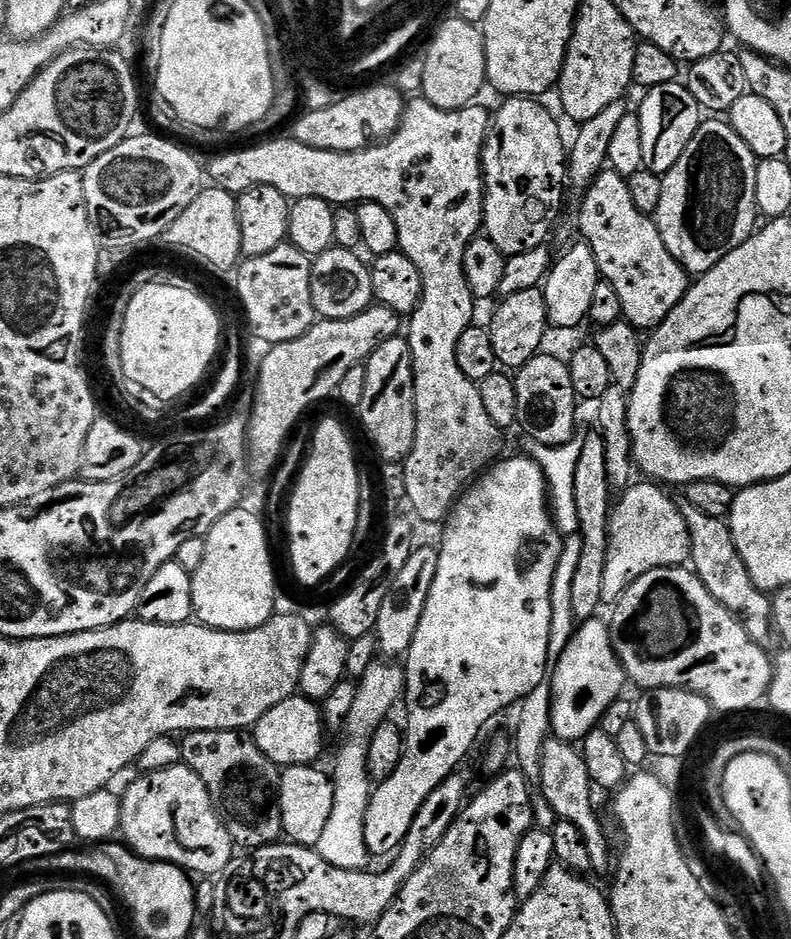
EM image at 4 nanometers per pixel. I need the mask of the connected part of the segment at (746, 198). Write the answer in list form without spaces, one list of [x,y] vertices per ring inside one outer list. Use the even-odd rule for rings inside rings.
[[[708,118],[690,138],[690,146],[662,177],[662,198],[654,217],[666,250],[684,268],[699,278],[706,275],[726,254],[738,250],[757,231],[756,165],[758,158],[738,138],[732,125]]]

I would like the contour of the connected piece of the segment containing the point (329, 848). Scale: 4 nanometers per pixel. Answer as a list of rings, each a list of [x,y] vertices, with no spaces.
[[[377,662],[366,670],[366,674],[358,680],[358,699],[350,709],[350,718],[346,722],[346,733],[349,740],[340,748],[336,756],[336,769],[330,775],[334,786],[334,810],[330,810],[330,818],[326,818],[326,830],[322,830],[322,838],[318,838],[316,851],[330,866],[338,866],[342,870],[364,870],[369,867],[370,857],[366,850],[364,823],[366,822],[366,806],[372,797],[373,780],[367,772],[368,741],[380,723],[392,716],[392,707],[404,695],[404,670],[396,662]]]

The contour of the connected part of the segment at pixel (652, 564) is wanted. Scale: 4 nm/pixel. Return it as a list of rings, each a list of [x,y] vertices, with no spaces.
[[[652,482],[637,483],[619,497],[610,515],[610,540],[607,554],[604,582],[602,582],[602,600],[605,605],[615,605],[624,591],[637,581],[642,574],[659,568],[679,568],[692,559],[690,554],[690,534],[682,514],[678,514],[675,499],[670,495],[659,496],[657,485]]]

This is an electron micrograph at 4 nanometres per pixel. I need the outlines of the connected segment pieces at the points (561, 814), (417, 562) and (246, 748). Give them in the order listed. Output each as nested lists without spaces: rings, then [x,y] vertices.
[[[549,737],[543,746],[543,760],[540,763],[538,783],[542,786],[542,798],[555,811],[557,819],[571,822],[580,830],[590,857],[590,870],[600,876],[611,873],[614,858],[610,856],[610,844],[598,818],[592,792],[594,785],[589,777],[583,753],[571,743]]]
[[[413,547],[410,558],[406,558],[406,566],[402,566],[398,578],[390,586],[390,594],[382,601],[382,611],[378,614],[375,637],[378,648],[388,658],[407,657],[410,646],[414,642],[414,634],[418,630],[418,622],[422,622],[422,610],[426,610],[426,598],[430,598],[430,586],[434,586],[434,577],[438,574],[439,551],[435,547]]]
[[[243,731],[189,732],[180,740],[180,755],[186,767],[202,778],[212,804],[222,814],[226,830],[237,849],[265,848],[284,836],[280,809],[281,769],[270,762],[262,750],[258,750],[251,735]]]

